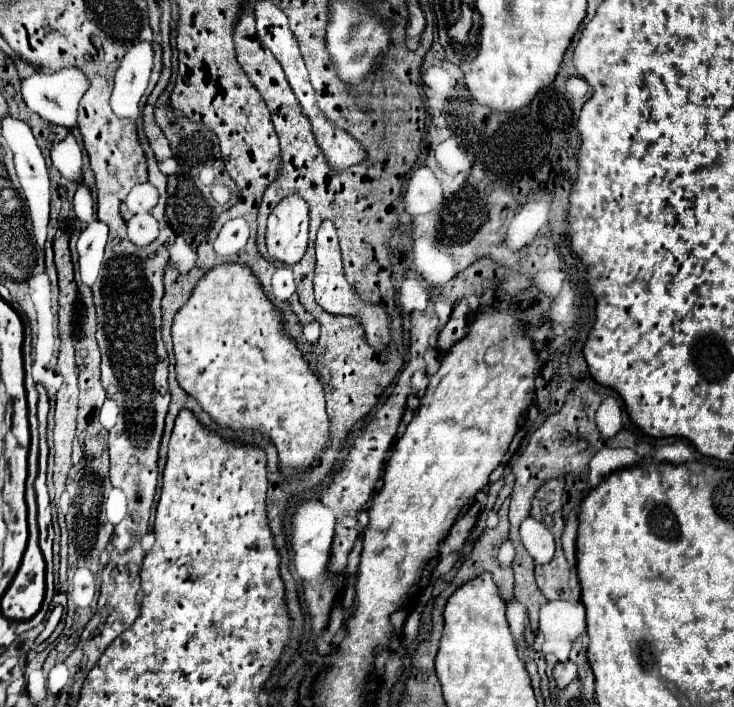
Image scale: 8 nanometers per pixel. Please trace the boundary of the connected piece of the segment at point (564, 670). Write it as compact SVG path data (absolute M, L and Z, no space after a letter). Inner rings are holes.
M565 661L565 663L557 663L553 667L553 677L559 689L567 687L573 679L577 679L577 665L573 661Z

